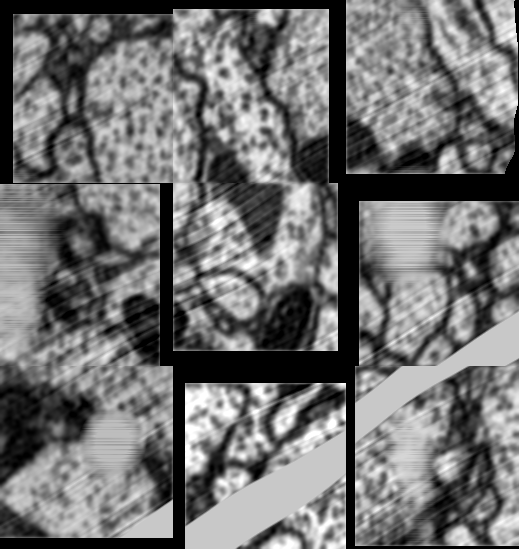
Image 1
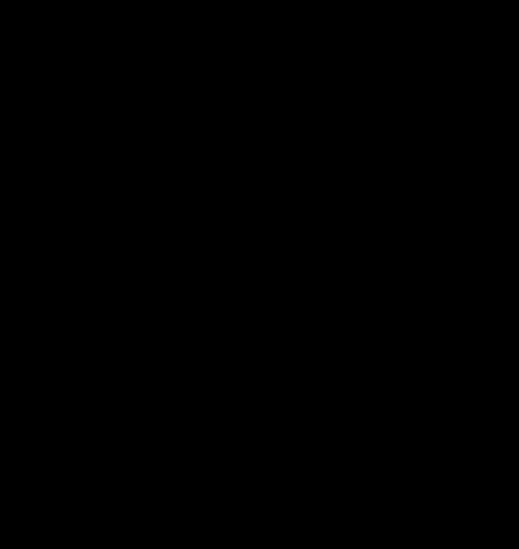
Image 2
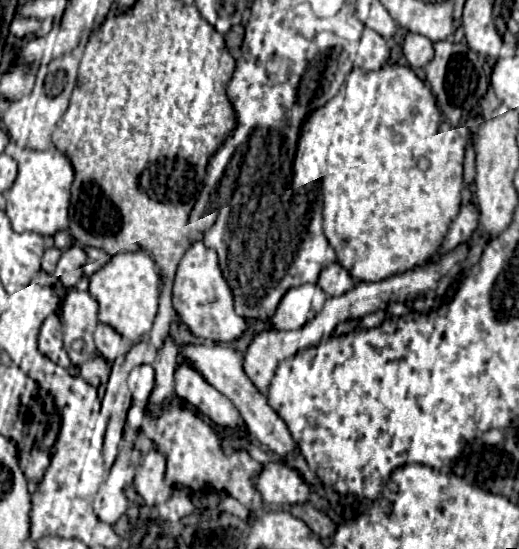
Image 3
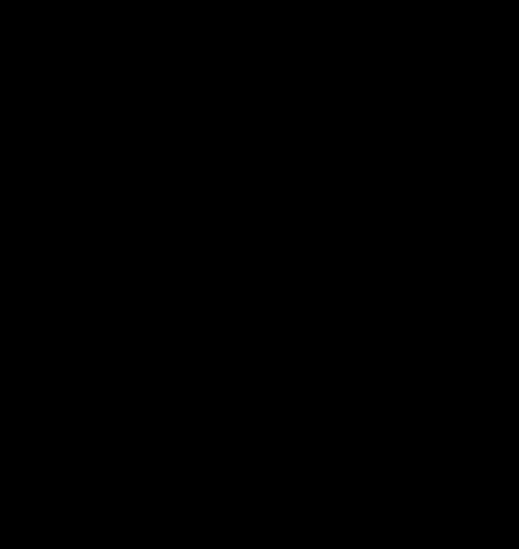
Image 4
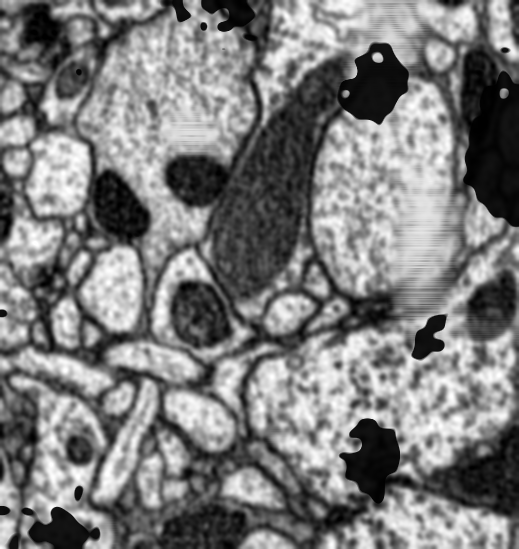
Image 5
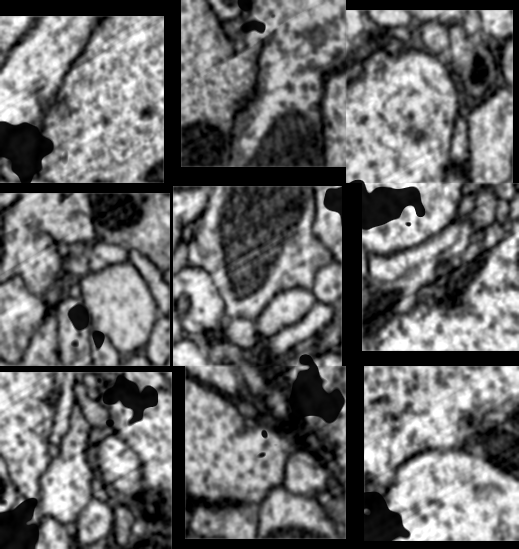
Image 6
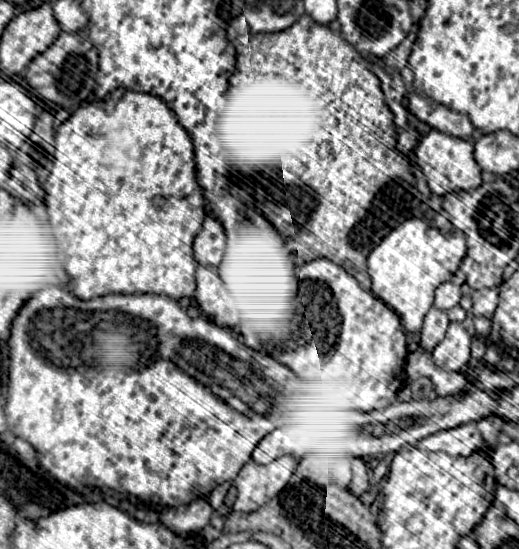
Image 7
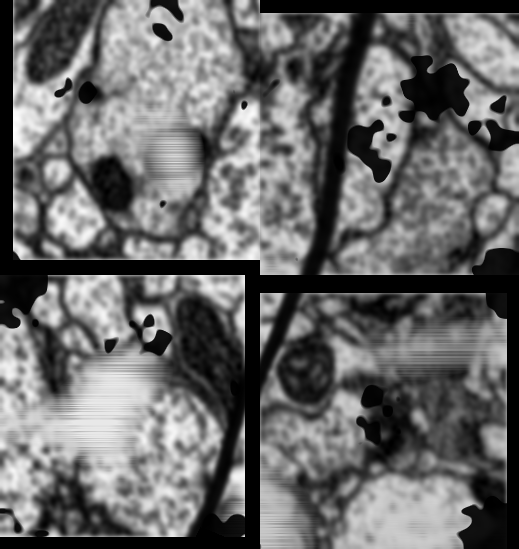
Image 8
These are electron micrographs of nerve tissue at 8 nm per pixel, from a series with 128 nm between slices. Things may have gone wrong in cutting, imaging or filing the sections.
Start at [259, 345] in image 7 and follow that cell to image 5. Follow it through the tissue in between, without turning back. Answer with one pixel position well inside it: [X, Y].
[191, 311]

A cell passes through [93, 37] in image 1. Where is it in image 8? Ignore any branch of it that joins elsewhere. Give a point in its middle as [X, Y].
[398, 18]

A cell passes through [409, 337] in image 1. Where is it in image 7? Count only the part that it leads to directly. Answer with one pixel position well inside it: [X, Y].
[405, 268]

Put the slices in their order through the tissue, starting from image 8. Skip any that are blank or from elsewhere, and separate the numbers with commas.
8, 1, 6, 3, 5, 7

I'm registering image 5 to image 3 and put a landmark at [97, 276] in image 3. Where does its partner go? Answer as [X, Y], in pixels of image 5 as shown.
[82, 281]

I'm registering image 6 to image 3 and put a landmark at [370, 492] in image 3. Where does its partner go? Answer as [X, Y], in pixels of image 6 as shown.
[386, 481]

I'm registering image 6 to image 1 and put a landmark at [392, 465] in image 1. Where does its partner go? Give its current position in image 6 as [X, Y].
[154, 453]

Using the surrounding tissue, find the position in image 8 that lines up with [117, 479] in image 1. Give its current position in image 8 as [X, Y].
[370, 520]

